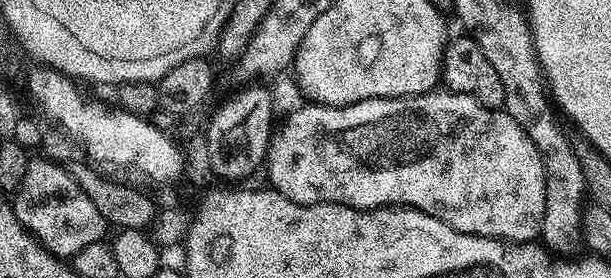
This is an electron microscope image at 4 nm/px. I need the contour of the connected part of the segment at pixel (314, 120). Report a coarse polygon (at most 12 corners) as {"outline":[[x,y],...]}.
{"outline":[[435,90],[313,102],[264,172],[297,204],[416,208],[530,242],[544,166]]}

